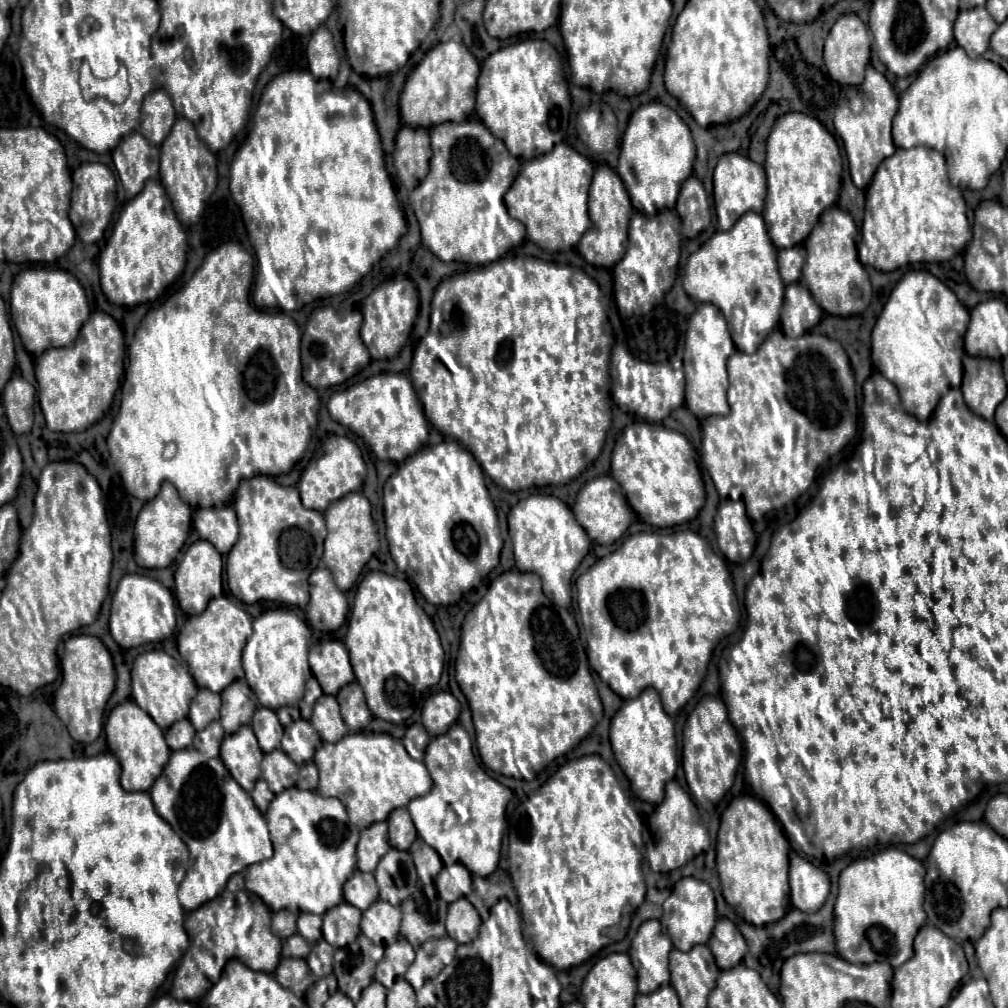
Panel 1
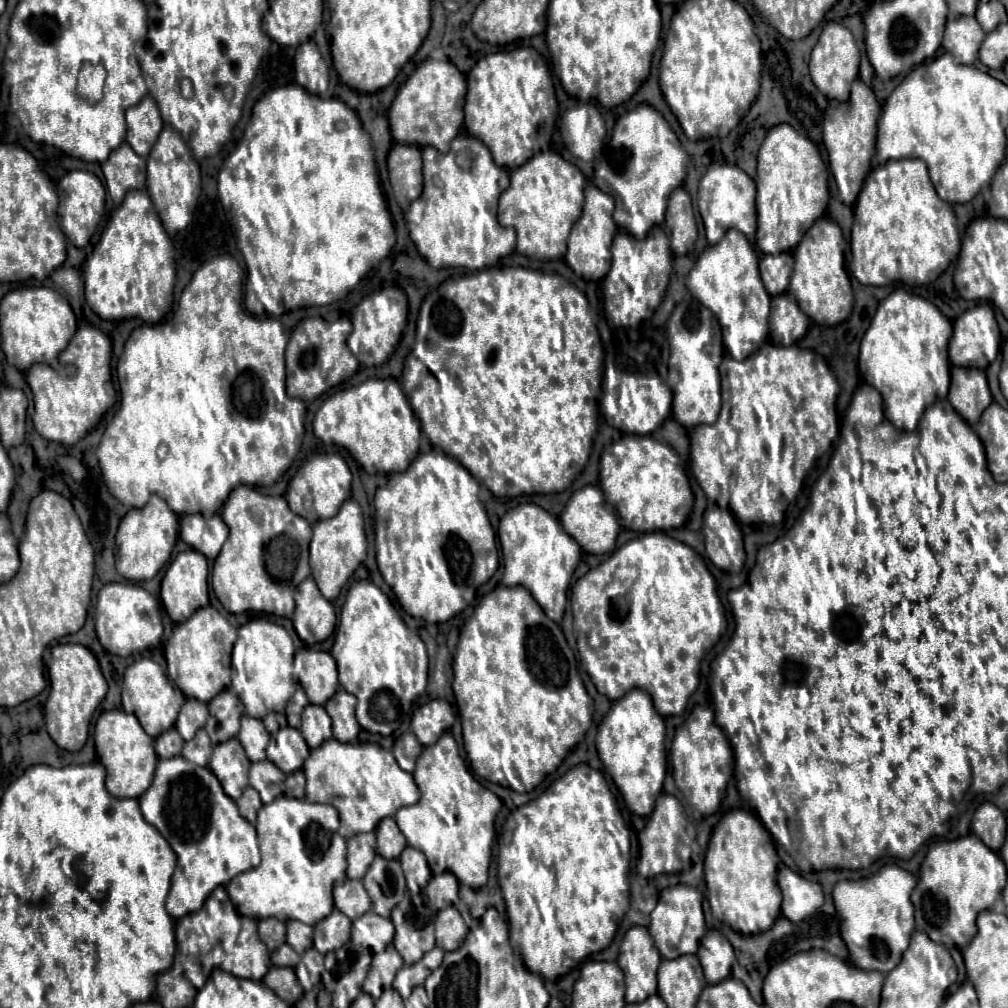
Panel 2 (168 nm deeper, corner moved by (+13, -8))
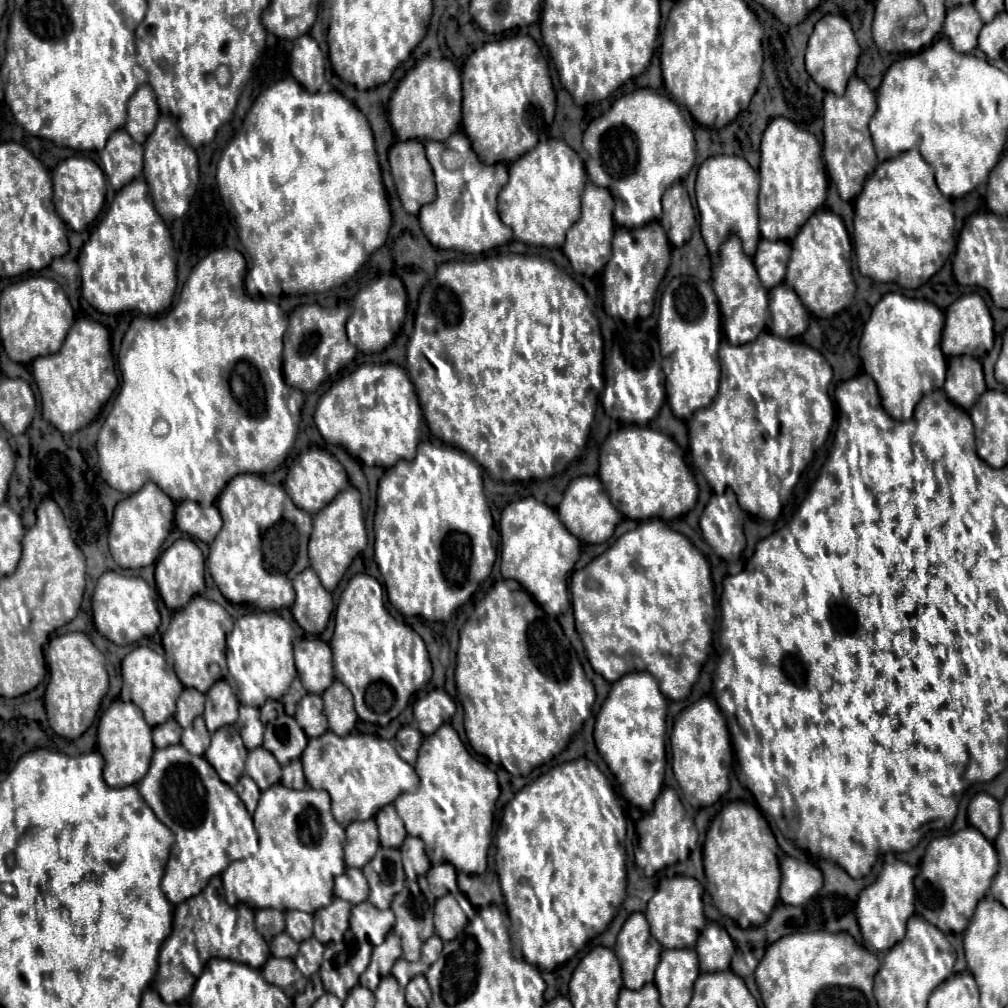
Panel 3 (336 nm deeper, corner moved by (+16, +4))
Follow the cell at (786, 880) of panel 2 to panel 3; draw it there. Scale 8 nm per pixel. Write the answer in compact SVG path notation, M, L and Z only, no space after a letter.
M786 857L782 859L780 869L780 901L786 905L802 905L812 899L822 887L822 871L808 861Z

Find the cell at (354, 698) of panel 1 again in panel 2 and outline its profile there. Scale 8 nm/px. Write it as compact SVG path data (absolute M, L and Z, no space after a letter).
M339 689L327 703L325 709L333 721L333 737L343 743L351 743L357 739L361 727L355 719L355 703L357 699L347 693L345 689Z

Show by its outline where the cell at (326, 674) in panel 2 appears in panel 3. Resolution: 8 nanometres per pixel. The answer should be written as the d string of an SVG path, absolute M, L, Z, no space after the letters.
M300 639L294 645L296 669L308 693L324 693L334 681L332 651L322 639Z

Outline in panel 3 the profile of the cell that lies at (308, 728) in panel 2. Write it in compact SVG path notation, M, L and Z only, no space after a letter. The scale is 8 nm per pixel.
M308 693L300 705L296 707L296 721L300 721L300 727L308 737L320 737L328 729L328 721L322 713L322 697Z

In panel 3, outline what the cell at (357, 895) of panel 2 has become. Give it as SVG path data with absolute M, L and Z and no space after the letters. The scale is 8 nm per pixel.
M346 869L340 877L336 877L334 881L334 895L350 901L352 905L366 901L368 897L368 883L364 881L362 869Z

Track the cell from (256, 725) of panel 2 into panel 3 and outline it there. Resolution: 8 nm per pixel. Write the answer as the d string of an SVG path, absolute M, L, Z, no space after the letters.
M240 705L240 717L234 723L234 727L240 731L244 745L248 749L256 749L262 747L262 733L264 727L260 723L260 711L258 707L248 707L248 705Z

